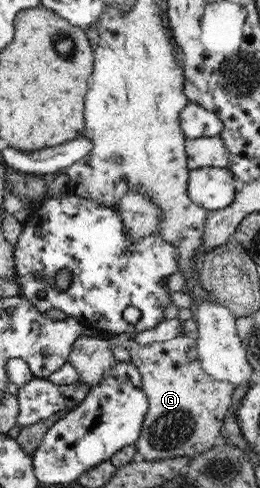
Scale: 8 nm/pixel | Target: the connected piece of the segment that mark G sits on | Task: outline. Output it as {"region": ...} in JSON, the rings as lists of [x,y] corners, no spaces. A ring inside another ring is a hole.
{"region":[[[181,335],[175,339],[151,343],[147,347],[133,343],[131,340],[127,347],[131,363],[141,374],[142,390],[148,398],[148,411],[145,415],[141,435],[134,443],[137,451],[145,457],[145,460],[164,460],[183,455],[192,457],[217,445],[221,438],[223,419],[231,407],[231,396],[235,387],[232,383],[213,379],[203,370],[199,352],[197,352],[196,337]]]}

